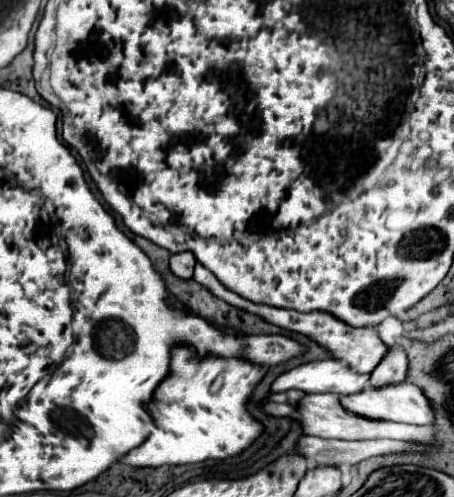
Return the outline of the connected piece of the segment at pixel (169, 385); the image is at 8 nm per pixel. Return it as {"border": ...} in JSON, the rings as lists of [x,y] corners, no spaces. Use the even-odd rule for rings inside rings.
{"border":[[[176,347],[170,367],[168,379],[162,381],[150,403],[150,413],[156,419],[158,431],[150,433],[140,447],[132,449],[122,459],[124,463],[132,467],[160,467],[226,459],[244,451],[262,433],[262,425],[244,405],[264,377],[264,367],[244,359],[200,359],[192,347]]]}

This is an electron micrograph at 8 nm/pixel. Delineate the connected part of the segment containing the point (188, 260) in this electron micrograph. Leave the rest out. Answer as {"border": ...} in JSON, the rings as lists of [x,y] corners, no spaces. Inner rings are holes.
{"border":[[[190,251],[176,253],[176,255],[170,257],[170,269],[180,279],[192,279],[194,265],[196,265],[196,257]]]}

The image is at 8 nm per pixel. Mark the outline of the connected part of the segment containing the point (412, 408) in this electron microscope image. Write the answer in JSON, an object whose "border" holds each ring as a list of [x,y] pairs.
{"border":[[[406,381],[394,383],[394,387],[366,387],[366,391],[360,391],[358,395],[344,395],[342,407],[364,419],[382,419],[382,421],[410,423],[410,425],[430,425],[434,421],[430,401],[416,385]]]}

